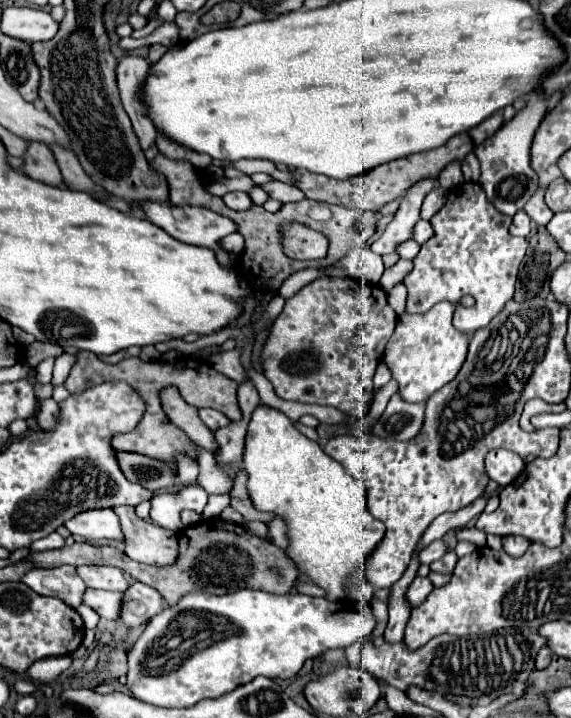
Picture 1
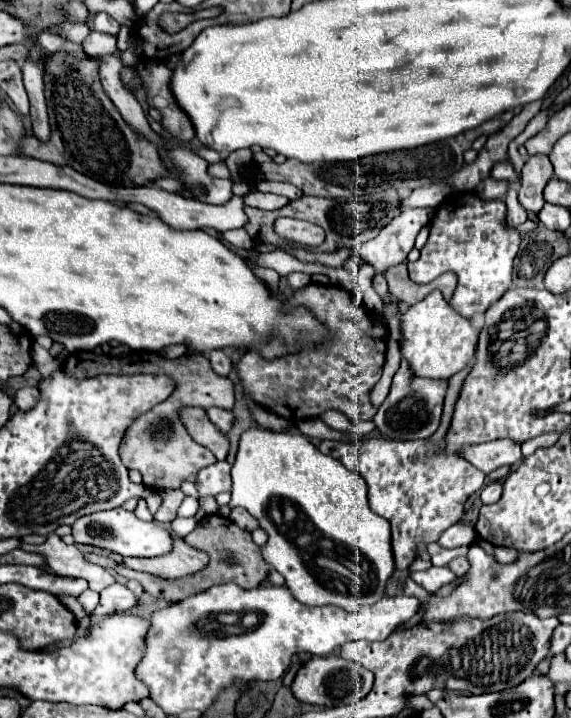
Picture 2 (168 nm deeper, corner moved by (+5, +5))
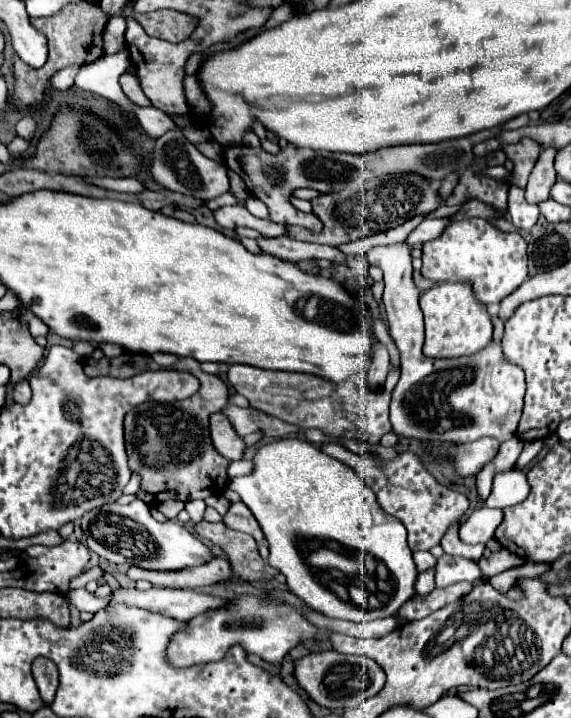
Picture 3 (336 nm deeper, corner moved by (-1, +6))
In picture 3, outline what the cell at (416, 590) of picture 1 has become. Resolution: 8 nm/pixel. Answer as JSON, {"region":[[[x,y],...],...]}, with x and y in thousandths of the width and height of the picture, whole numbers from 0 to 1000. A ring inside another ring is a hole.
{"region":[[[776,772],[765,780],[765,799],[762,799],[765,819],[779,819],[786,813],[800,813],[811,808],[832,811],[842,802],[846,802],[842,791],[832,780],[818,780],[811,774],[783,774],[783,772]]]}

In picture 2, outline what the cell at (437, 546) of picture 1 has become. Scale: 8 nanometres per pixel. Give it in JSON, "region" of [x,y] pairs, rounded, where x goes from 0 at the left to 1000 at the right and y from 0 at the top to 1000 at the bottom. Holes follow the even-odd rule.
{"region":[[[797,728],[786,737],[779,737],[779,742],[772,742],[765,756],[772,762],[793,765],[793,762],[807,762],[807,759],[825,759],[832,751],[835,751],[835,740],[832,740],[828,731],[821,731],[821,728]]]}

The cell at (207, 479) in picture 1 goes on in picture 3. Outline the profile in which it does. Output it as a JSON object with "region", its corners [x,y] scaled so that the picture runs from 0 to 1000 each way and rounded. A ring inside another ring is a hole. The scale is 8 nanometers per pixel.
{"region":[[[415,641],[415,643],[401,646],[401,663],[405,666],[429,663],[429,660],[440,660],[440,657],[443,657],[443,641]]]}

